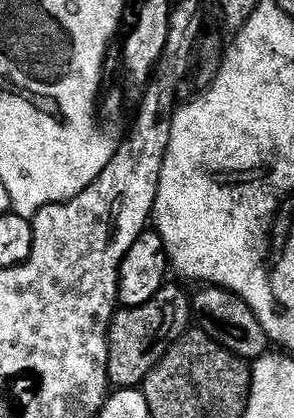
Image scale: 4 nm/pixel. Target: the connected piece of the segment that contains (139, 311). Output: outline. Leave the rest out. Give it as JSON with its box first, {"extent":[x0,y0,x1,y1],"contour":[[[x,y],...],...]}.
{"extent":[107,284,191,388],"contour":[[[166,284],[147,304],[118,309],[109,325],[107,372],[117,388],[137,388],[159,364],[159,360],[182,338],[191,326],[191,298],[177,286]]]}

